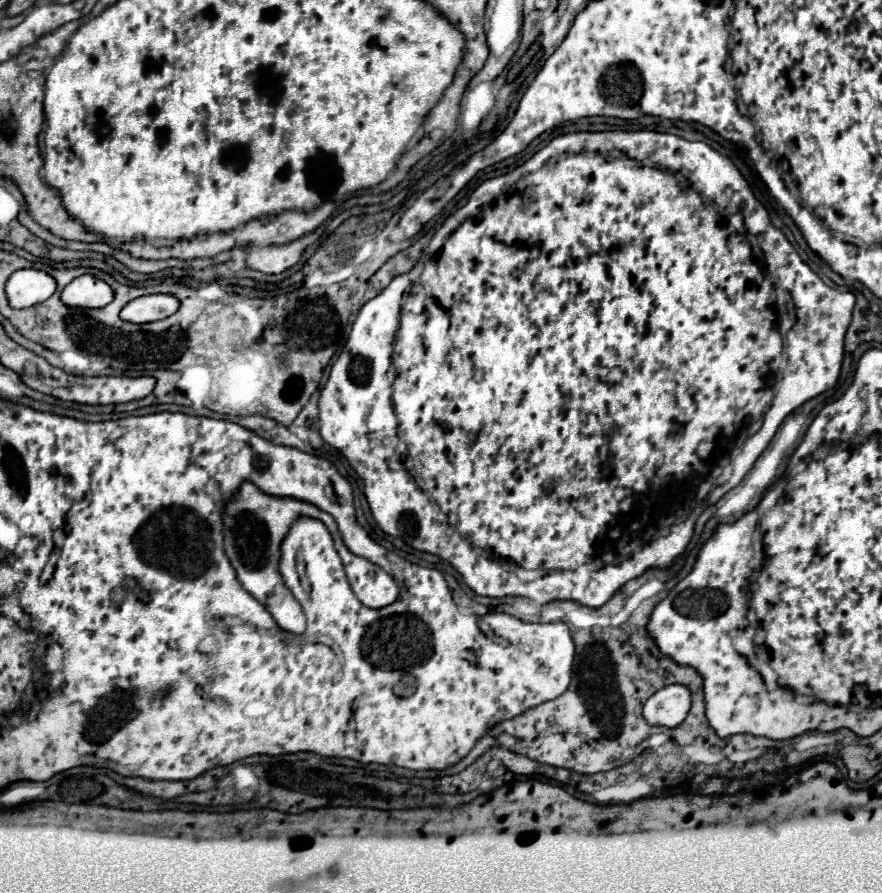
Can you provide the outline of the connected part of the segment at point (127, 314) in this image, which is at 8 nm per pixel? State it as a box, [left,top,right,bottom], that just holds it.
[120,293,180,323]

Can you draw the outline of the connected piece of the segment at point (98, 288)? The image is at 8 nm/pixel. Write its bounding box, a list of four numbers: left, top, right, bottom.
[62,275,114,309]

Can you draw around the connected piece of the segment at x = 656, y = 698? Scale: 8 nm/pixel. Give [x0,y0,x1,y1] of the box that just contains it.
[644,685,690,727]

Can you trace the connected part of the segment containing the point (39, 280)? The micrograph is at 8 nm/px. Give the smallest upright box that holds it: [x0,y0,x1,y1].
[6,269,56,309]

